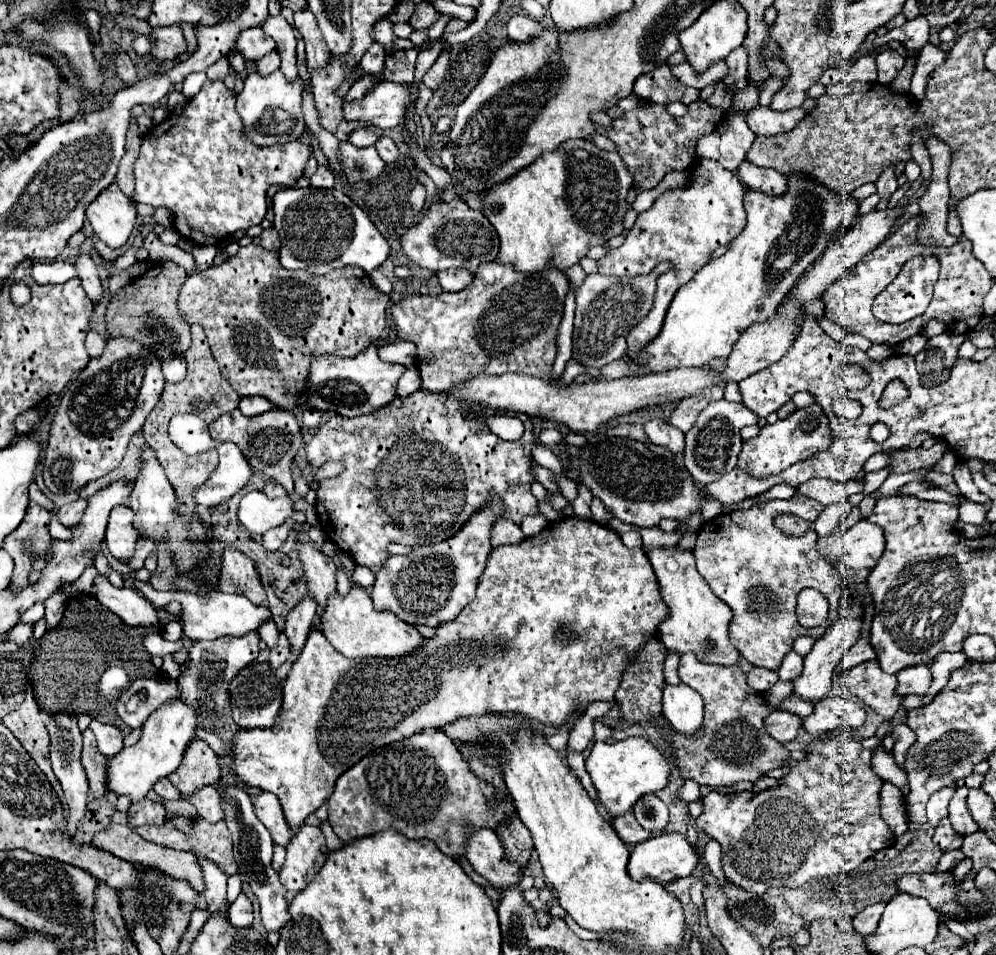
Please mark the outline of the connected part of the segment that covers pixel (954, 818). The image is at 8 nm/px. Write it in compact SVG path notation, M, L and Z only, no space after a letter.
M957 788L949 802L949 820L953 824L953 830L961 836L969 836L979 830L979 826L975 824L975 820L967 810L965 798L967 798L967 788Z

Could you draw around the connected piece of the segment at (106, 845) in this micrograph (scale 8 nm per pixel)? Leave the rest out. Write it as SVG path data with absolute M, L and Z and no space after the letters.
M111 824L109 828L97 832L93 836L93 842L97 848L101 850L107 850L111 854L115 854L117 858L123 858L131 864L141 864L141 866L155 866L163 872L167 872L169 876L175 876L175 878L185 878L191 882L191 886L197 890L197 892L203 892L205 890L205 884L203 884L203 874L201 874L201 866L197 864L197 858L191 854L191 852L177 852L177 850L171 850L171 848L165 848L165 846L157 846L157 844L151 844L147 840L143 840L133 828L129 826L123 826L123 824Z

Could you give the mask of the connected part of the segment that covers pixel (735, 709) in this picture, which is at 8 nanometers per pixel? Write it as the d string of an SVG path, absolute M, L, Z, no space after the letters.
M687 652L679 660L679 678L681 678L683 684L691 686L695 692L699 692L703 702L705 702L703 724L701 724L699 732L695 732L693 736L683 736L675 730L669 732L669 730L663 728L663 738L673 748L673 754L677 758L677 766L679 766L679 774L681 774L683 780L695 780L697 784L701 784L701 786L705 784L705 786L711 786L711 788L733 786L735 782L741 782L741 780L757 782L761 776L765 776L765 772L779 768L781 762L787 760L789 750L783 744L775 742L765 732L765 726L763 726L763 718L771 710L767 706L763 706L763 696L747 686L745 674L741 672L739 666L715 666L715 664L699 662L693 652Z

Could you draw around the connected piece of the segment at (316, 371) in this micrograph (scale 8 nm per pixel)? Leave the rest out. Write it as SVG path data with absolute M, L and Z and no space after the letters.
M367 348L355 358L335 358L331 354L313 354L309 376L307 376L309 388L307 388L305 402L311 408L335 412L345 418L371 414L373 410L395 400L395 386L403 372L405 372L405 366L387 364L379 360L377 348Z

